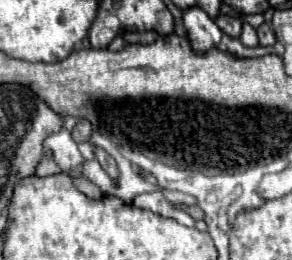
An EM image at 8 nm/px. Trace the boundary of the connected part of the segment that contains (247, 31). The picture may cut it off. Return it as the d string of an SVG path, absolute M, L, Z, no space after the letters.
M244 23L244 29L242 29L242 35L240 35L240 41L242 41L246 47L256 47L256 45L258 45L256 29L250 27L248 23Z

